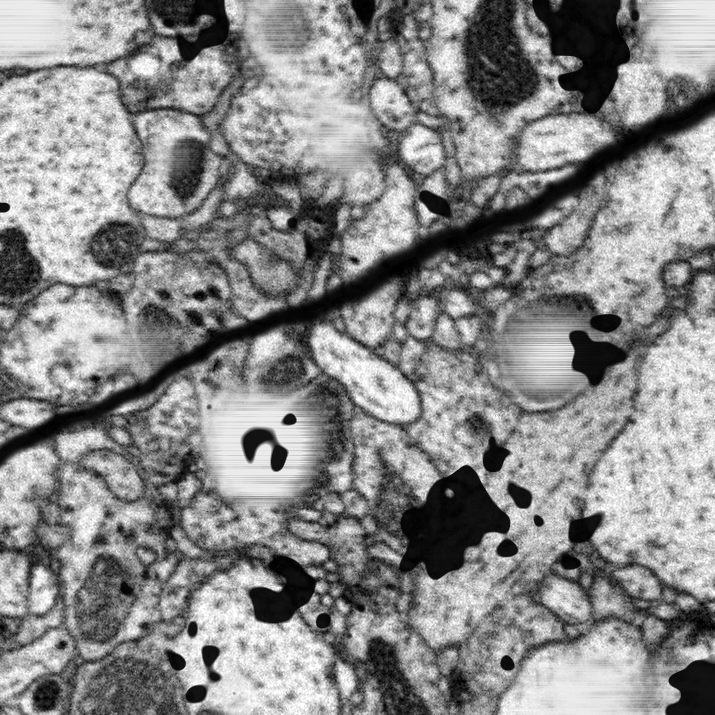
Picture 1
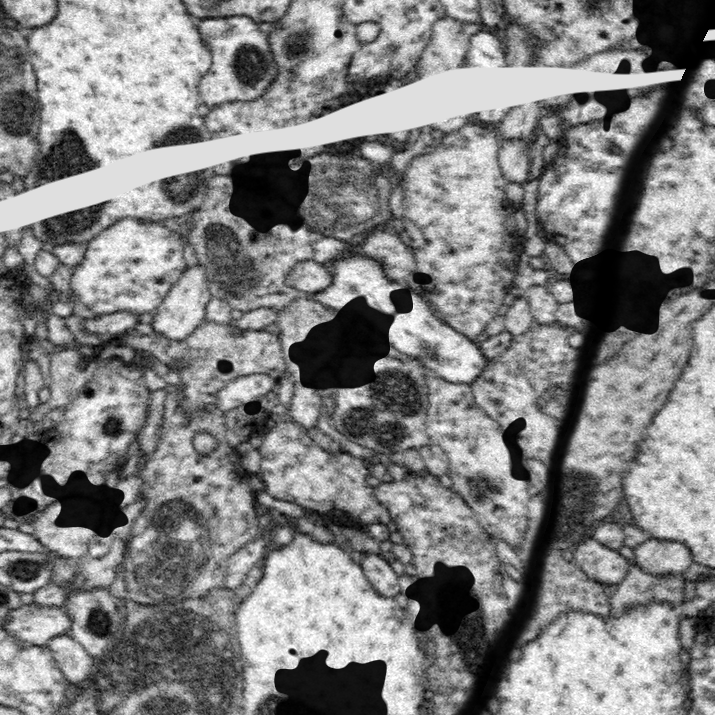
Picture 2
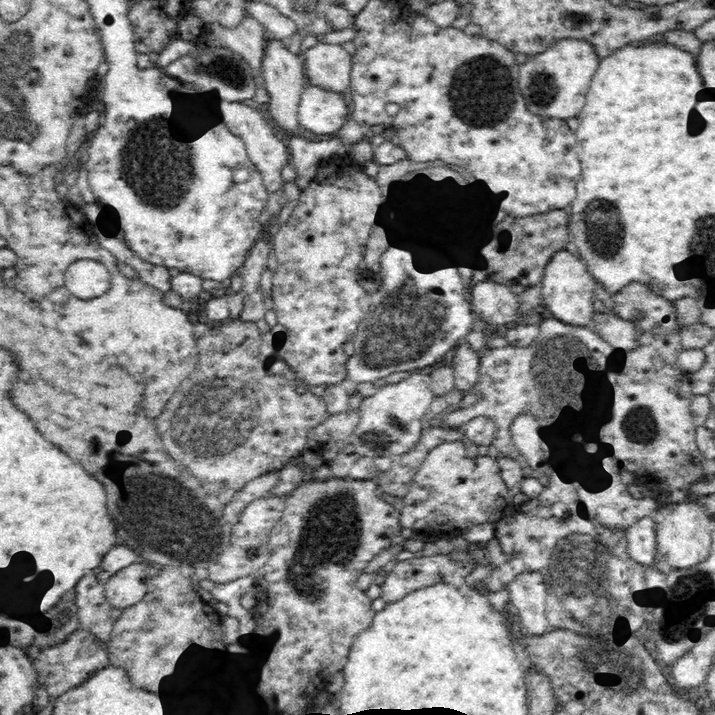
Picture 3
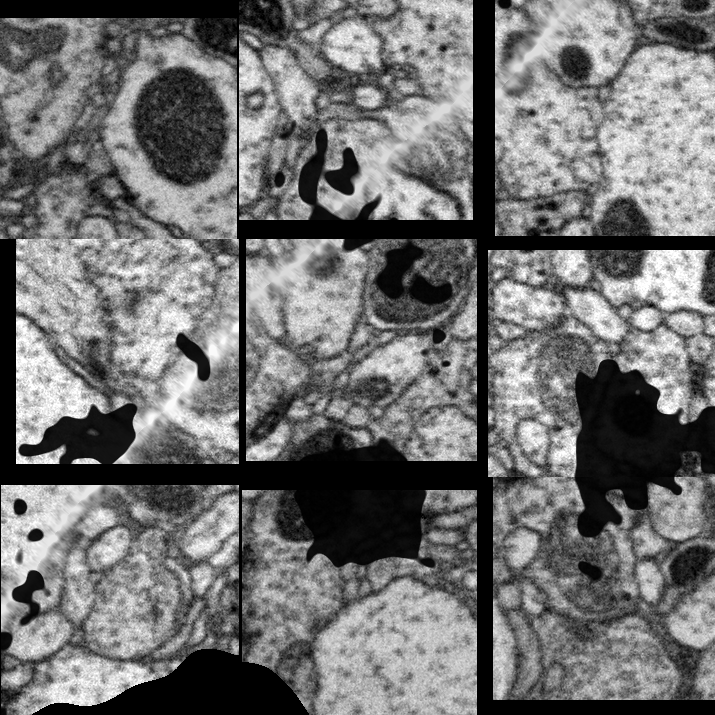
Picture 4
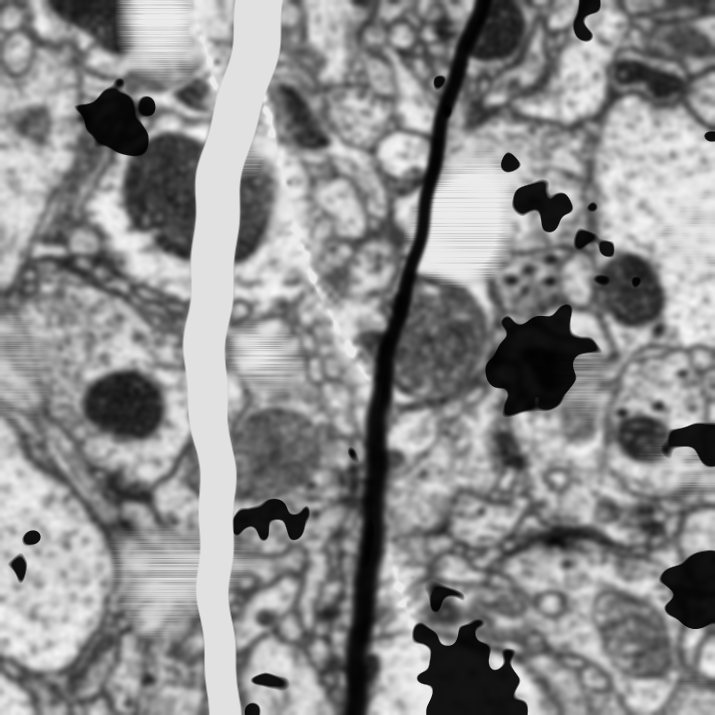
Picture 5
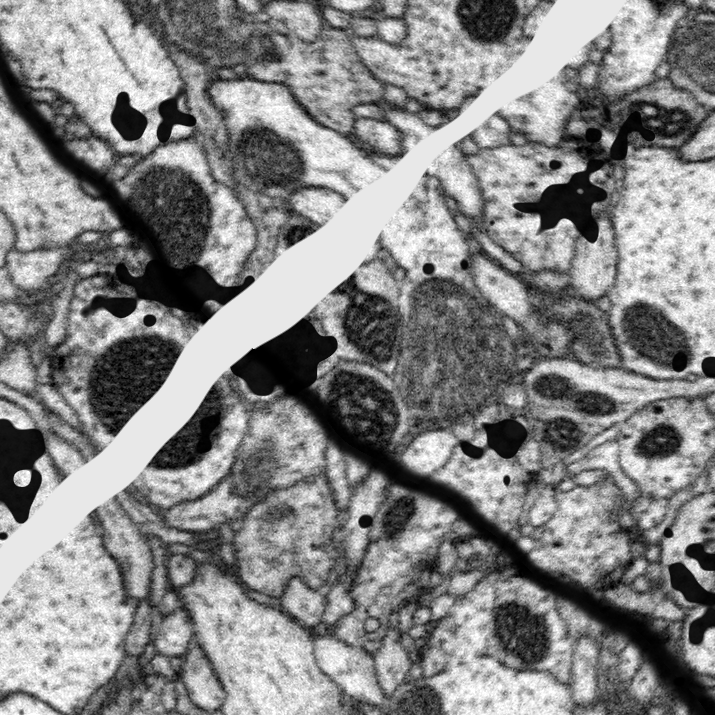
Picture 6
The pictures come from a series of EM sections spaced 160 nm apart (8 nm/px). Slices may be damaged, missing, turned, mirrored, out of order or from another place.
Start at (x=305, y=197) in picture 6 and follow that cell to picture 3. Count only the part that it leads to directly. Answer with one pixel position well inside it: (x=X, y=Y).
(x=268, y=155)

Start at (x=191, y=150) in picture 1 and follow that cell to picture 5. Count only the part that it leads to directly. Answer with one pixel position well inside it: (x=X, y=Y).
(x=575, y=86)

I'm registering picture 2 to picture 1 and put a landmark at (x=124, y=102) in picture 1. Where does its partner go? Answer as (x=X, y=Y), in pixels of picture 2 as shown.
(x=197, y=10)

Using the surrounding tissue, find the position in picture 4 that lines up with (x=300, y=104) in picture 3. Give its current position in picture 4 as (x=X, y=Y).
(x=318, y=37)

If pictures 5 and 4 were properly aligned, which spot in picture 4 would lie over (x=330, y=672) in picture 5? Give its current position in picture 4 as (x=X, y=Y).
(x=247, y=621)

